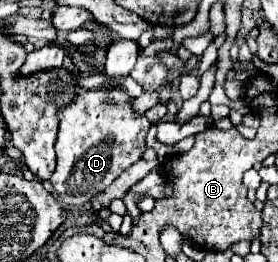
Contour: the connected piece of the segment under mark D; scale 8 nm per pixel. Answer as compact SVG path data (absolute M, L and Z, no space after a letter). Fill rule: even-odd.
M90 89L80 93L72 105L60 111L60 131L56 139L56 171L50 177L52 189L64 207L88 203L92 195L104 191L124 169L128 169L146 149L144 137L150 121L132 111L130 97L124 89L104 93Z

